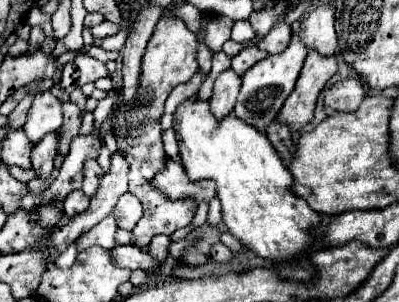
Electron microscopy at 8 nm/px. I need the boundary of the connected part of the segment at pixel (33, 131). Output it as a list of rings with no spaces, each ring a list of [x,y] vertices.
[[[49,91],[37,93],[33,99],[33,105],[27,113],[27,121],[23,125],[29,143],[37,145],[47,133],[59,131],[61,125],[63,125],[61,101],[57,97],[53,97]]]

